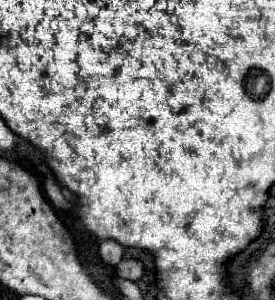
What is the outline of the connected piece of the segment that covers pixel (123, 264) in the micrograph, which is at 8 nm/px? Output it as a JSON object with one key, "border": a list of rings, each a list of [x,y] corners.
{"border":[[[129,258],[129,260],[121,260],[121,262],[119,262],[117,272],[119,272],[119,276],[123,276],[123,278],[127,278],[127,280],[137,282],[137,280],[143,278],[143,274],[145,274],[145,266],[143,266],[141,260]]]}

